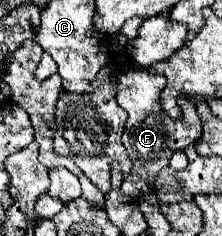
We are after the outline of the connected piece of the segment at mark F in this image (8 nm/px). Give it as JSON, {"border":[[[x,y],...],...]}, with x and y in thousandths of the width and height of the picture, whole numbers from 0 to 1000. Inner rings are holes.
{"border":[[[613,280],[613,297],[541,297],[532,288],[532,390],[523,424],[541,458],[577,475],[568,551],[550,568],[550,610],[595,678],[595,720],[550,771],[550,822],[622,847],[640,822],[685,814],[685,780],[730,712],[766,695],[766,669],[793,636],[829,636],[883,602],[910,568],[910,517],[883,483],[874,424],[811,415],[820,500],[775,508],[721,458],[721,390],[739,381],[739,322],[667,314],[658,288]]]}

